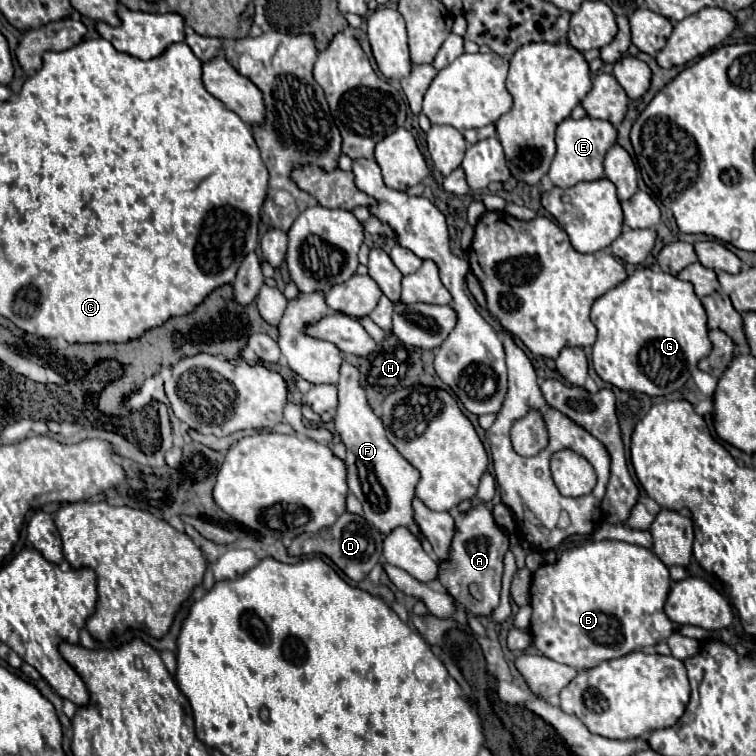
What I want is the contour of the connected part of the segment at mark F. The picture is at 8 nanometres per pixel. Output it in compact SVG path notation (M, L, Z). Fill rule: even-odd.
M349 362L341 364L341 378L339 378L337 388L339 388L339 406L337 406L337 414L335 414L335 432L339 434L341 442L347 448L345 466L347 466L349 490L361 500L363 510L365 510L365 518L371 524L375 524L383 534L387 534L395 526L407 526L417 538L421 538L419 528L413 522L413 510L411 510L411 498L415 496L415 484L419 480L419 472L387 440L383 422L373 412L373 408L367 400L367 392L361 386L361 374L359 374L357 366L353 366ZM371 472L375 474L381 488L385 490L385 498L387 498L385 510L375 510L373 504L369 502L365 490L363 490L361 482L363 482L363 478L369 478Z

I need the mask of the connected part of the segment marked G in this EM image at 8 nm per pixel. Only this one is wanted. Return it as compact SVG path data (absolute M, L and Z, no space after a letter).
M637 268L625 282L597 298L591 306L591 322L597 328L597 342L593 344L593 368L601 380L627 392L641 392L649 396L665 396L679 390L697 368L697 362L711 352L707 338L707 316L689 282L677 276L655 272L651 268Z

